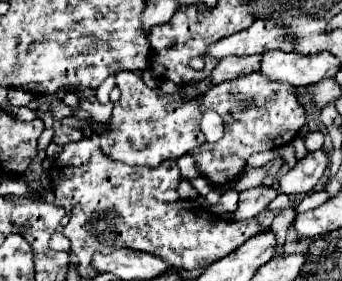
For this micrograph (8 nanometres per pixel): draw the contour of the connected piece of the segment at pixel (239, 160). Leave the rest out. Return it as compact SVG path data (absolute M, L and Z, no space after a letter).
M248 73L246 77L214 85L206 93L202 109L212 109L224 119L224 137L220 141L202 143L198 149L190 151L200 173L214 185L230 183L244 169L250 155L290 143L306 123L304 109L296 99L296 87L272 83L260 73Z

